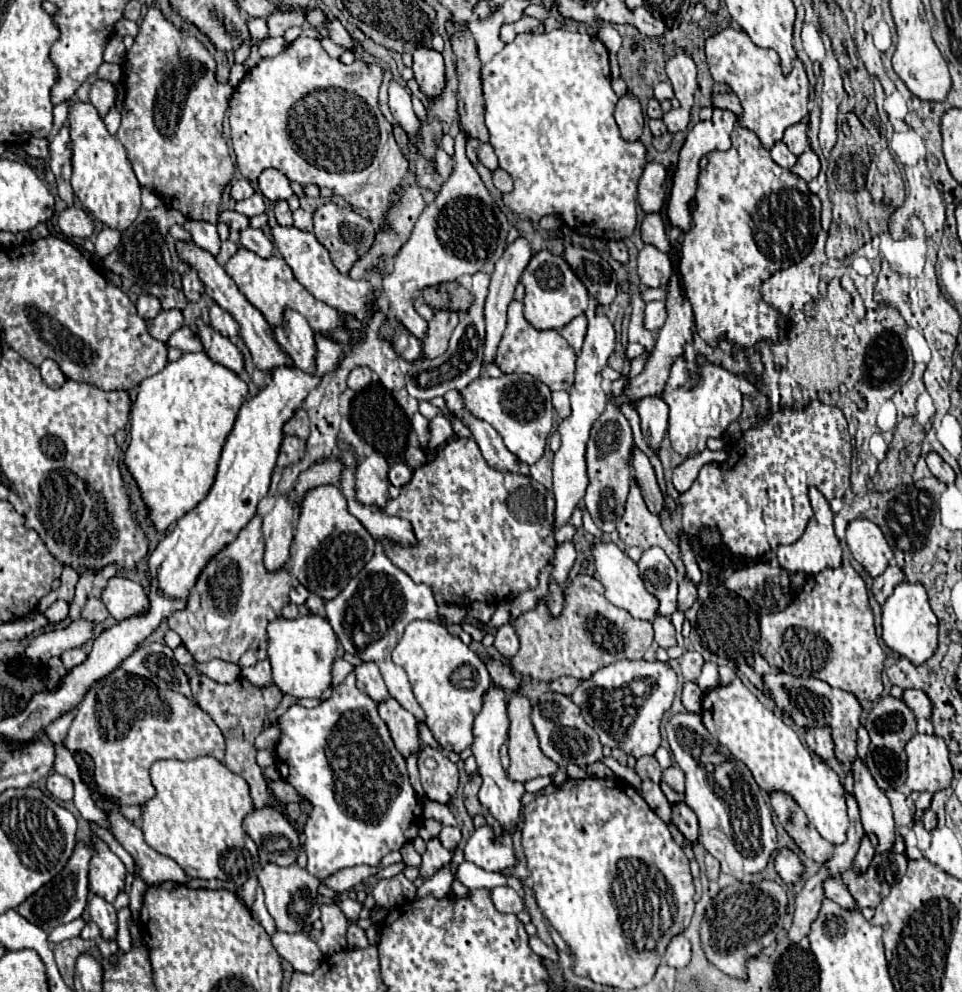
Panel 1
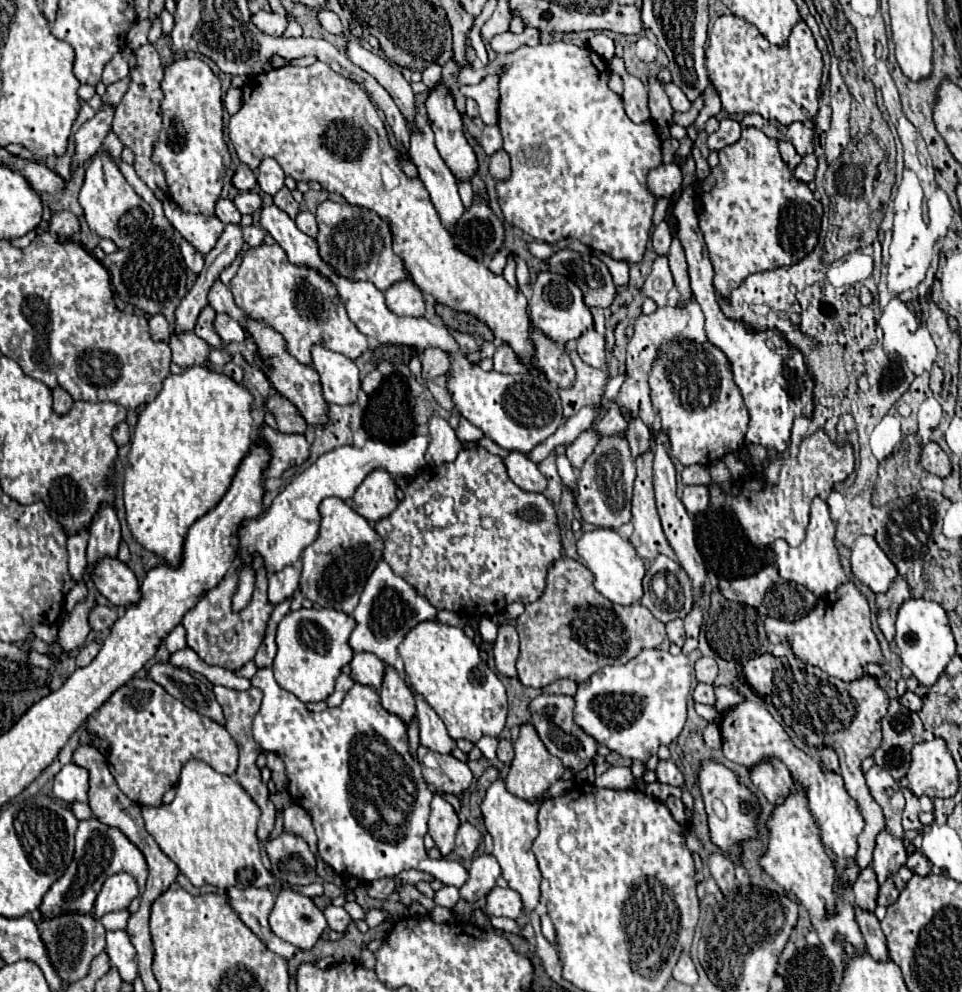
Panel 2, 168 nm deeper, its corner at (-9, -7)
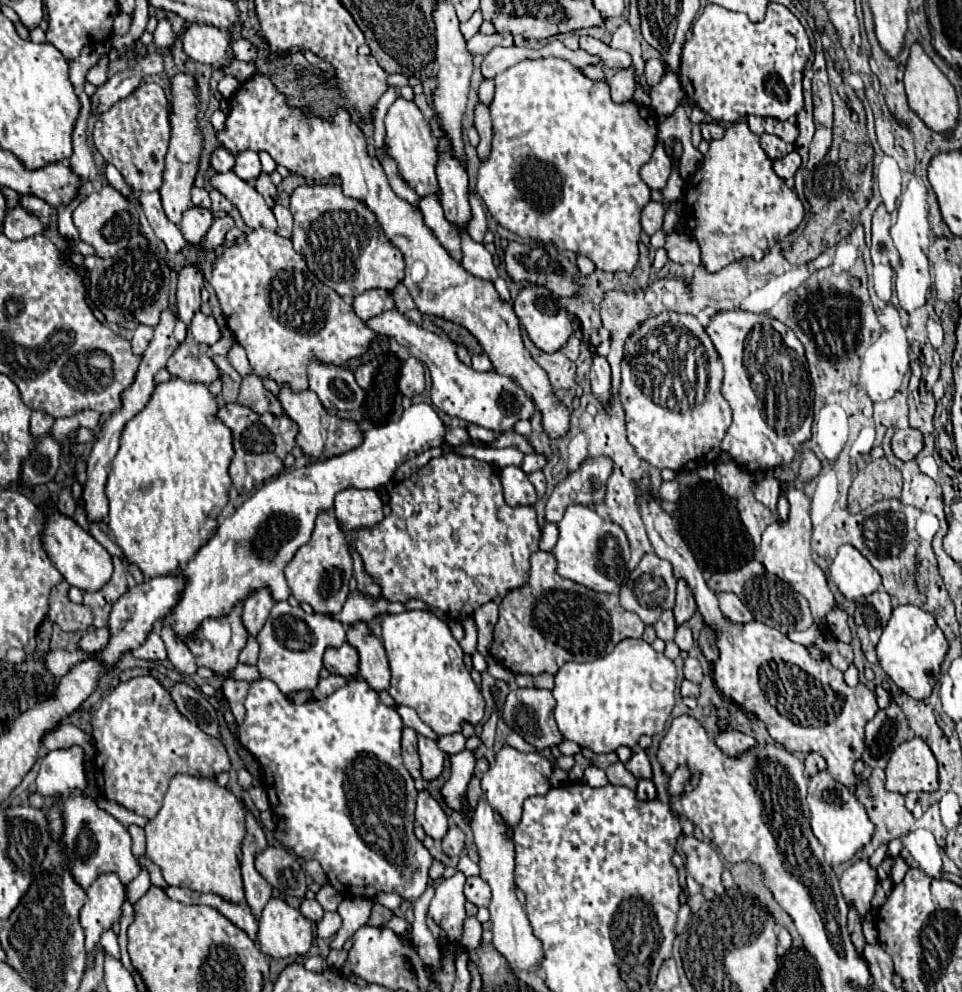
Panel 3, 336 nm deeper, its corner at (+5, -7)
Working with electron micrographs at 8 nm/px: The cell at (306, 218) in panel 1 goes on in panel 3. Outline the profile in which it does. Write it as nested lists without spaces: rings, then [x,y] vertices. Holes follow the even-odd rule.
[[[276,204],[276,206],[272,208],[272,212],[274,212],[274,216],[276,216],[276,220],[278,220],[278,226],[280,226],[278,234],[284,236],[284,238],[290,238],[290,236],[292,236],[292,228],[294,228],[292,212],[290,212],[288,208],[280,206],[280,204]]]

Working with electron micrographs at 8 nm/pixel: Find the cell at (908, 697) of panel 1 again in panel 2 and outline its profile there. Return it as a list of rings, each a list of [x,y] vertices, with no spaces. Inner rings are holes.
[[[906,692],[906,694],[904,694],[904,696],[900,696],[898,700],[900,700],[900,704],[902,704],[902,706],[906,706],[906,708],[908,708],[908,710],[912,710],[912,712],[918,712],[918,710],[922,708],[922,700],[920,700],[914,692]]]

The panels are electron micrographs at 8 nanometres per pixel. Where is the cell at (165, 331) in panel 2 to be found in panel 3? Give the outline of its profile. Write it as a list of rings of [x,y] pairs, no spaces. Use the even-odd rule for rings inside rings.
[[[140,324],[134,330],[134,336],[132,336],[132,352],[134,354],[142,354],[148,348],[152,336],[154,336],[154,328],[152,326],[146,326],[146,324]]]

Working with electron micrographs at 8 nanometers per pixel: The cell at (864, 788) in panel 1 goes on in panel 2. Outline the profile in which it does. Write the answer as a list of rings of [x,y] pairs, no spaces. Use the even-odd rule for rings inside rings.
[[[882,830],[876,838],[876,848],[870,866],[876,872],[878,884],[882,884],[890,874],[898,872],[906,862],[906,846],[902,840],[894,838],[888,830]]]

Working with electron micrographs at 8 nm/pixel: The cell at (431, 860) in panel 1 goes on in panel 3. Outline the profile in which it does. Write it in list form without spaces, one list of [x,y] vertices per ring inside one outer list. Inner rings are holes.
[[[428,790],[418,792],[418,800],[416,800],[416,820],[422,824],[424,832],[428,836],[432,836],[436,842],[440,842],[448,830],[446,824],[446,814],[442,810],[442,804],[438,800],[434,800]]]

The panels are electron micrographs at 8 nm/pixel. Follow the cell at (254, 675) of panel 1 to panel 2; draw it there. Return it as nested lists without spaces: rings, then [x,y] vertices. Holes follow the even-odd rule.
[[[260,668],[252,678],[252,686],[264,692],[260,710],[254,716],[254,740],[262,750],[282,758],[288,776],[288,792],[292,800],[312,816],[320,858],[334,868],[336,874],[354,876],[362,884],[370,884],[380,878],[396,878],[402,870],[414,868],[456,888],[468,880],[468,872],[460,862],[448,862],[446,858],[432,860],[426,854],[424,836],[428,832],[426,822],[430,816],[432,792],[422,778],[418,760],[410,754],[404,720],[382,708],[376,688],[354,684],[340,706],[324,712],[310,712],[304,702],[276,682],[272,668]]]

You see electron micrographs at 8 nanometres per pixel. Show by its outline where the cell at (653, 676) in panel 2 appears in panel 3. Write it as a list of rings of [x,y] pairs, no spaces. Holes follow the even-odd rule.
[[[642,638],[622,640],[612,654],[594,662],[566,662],[556,674],[556,686],[552,690],[556,698],[554,718],[566,740],[576,742],[580,748],[590,748],[596,754],[616,752],[620,746],[634,748],[642,736],[662,734],[666,720],[674,708],[674,688],[677,670],[672,660],[658,654]]]

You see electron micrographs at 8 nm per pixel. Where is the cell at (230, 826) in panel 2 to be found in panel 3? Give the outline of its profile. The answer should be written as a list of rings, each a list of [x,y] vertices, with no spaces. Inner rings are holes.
[[[176,774],[156,818],[146,826],[146,856],[160,866],[170,886],[212,892],[230,902],[244,902],[240,842],[246,834],[244,806],[228,790],[202,776]]]

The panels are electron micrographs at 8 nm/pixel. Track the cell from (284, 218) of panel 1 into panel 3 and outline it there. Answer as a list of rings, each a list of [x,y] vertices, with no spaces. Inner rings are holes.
[[[262,172],[262,174],[256,178],[254,186],[256,186],[258,194],[266,200],[266,204],[268,204],[270,208],[276,206],[276,202],[278,202],[278,192],[276,192],[276,186],[272,184],[272,180],[270,180],[270,176],[268,176],[266,172]]]

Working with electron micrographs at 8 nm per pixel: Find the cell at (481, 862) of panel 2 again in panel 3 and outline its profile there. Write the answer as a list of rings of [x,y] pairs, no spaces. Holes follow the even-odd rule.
[[[456,872],[452,878],[442,880],[442,884],[436,888],[436,894],[430,902],[428,914],[438,922],[438,926],[448,934],[452,942],[460,942],[462,936],[462,924],[466,918],[464,912],[464,872]]]

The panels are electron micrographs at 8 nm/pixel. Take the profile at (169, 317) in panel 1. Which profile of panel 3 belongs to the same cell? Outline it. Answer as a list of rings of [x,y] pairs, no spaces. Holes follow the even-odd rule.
[[[182,342],[166,364],[172,376],[178,376],[186,382],[202,382],[210,384],[218,378],[218,368],[210,360],[210,356],[200,354],[198,342]]]

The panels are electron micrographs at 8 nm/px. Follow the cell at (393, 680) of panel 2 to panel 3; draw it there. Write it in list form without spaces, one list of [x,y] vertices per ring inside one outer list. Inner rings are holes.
[[[364,622],[354,624],[346,632],[346,636],[348,636],[348,644],[356,646],[358,650],[360,678],[364,678],[374,692],[388,690],[392,674],[388,668],[388,658],[382,642],[368,632],[368,626]]]

